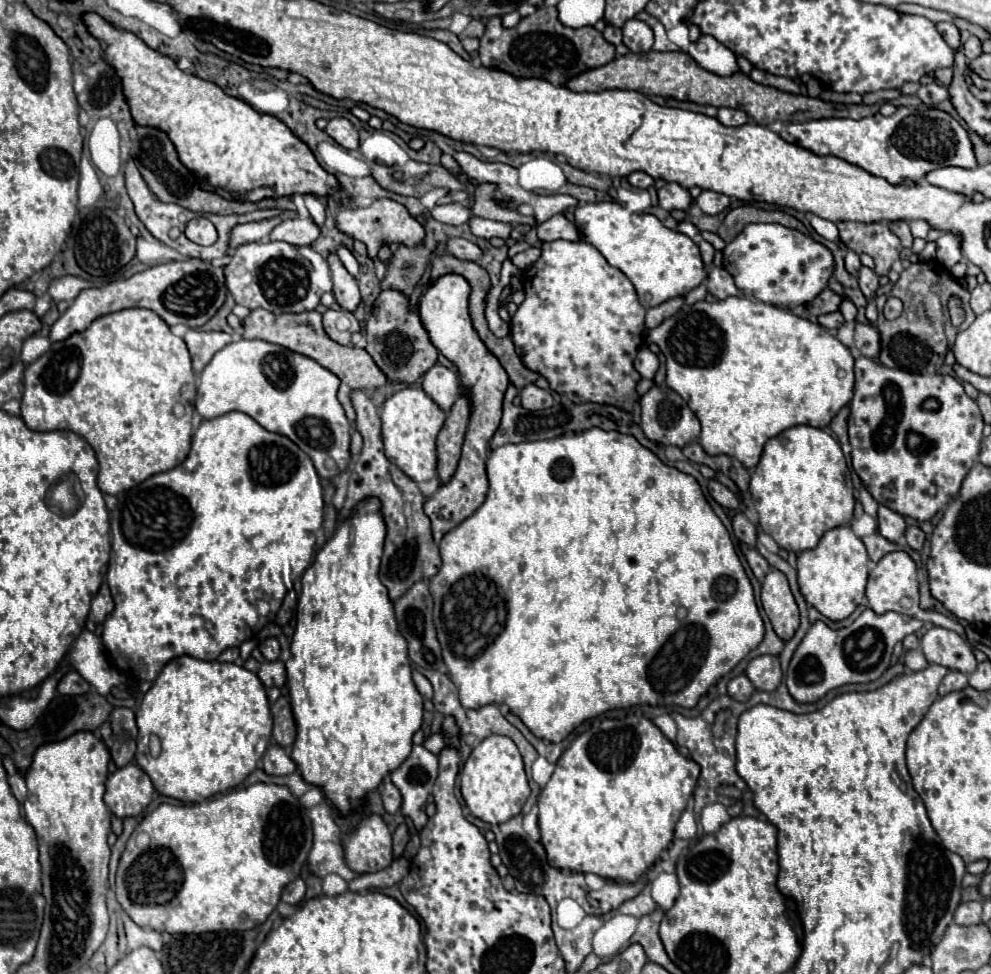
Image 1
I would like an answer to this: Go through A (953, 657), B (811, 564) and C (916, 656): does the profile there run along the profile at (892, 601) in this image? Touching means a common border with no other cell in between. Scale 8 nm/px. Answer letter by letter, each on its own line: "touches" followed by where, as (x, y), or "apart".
A: touches (951, 630)
B: touches (866, 585)
C: apart

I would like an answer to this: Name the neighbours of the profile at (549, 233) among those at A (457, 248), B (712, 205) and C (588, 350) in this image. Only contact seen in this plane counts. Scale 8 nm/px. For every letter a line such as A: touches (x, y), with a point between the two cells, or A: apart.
A: apart
B: apart
C: touches (564, 240)

